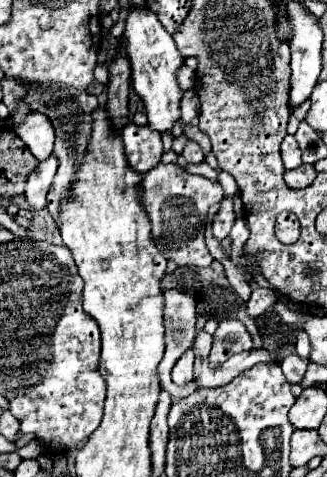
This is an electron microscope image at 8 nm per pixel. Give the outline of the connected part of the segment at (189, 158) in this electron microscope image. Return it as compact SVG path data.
M189 139L189 141L185 143L185 149L183 149L181 155L185 157L187 163L201 163L201 161L203 161L203 151L201 151L199 143L193 141L193 139Z

